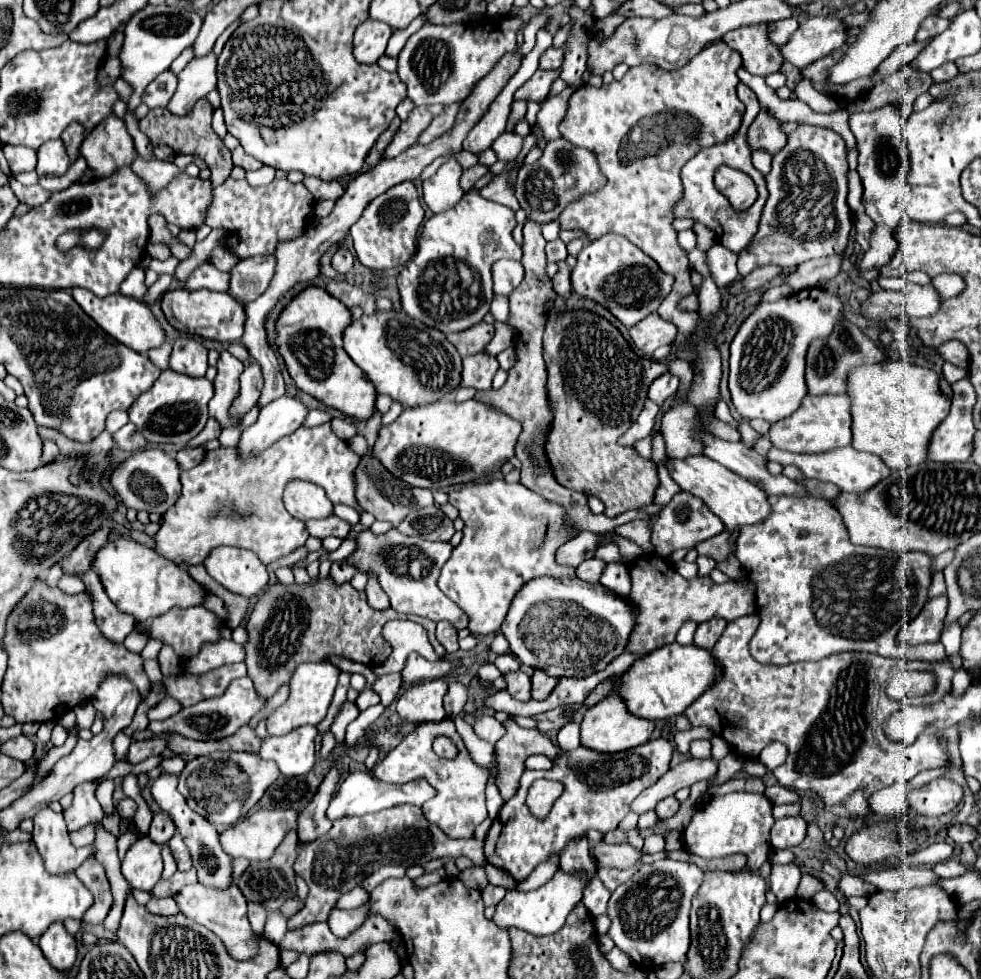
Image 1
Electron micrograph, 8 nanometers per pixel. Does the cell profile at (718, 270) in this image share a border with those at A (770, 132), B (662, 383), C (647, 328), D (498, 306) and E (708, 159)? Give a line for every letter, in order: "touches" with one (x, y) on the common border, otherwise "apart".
A: apart
B: apart
C: apart
D: apart
E: touches (726, 248)

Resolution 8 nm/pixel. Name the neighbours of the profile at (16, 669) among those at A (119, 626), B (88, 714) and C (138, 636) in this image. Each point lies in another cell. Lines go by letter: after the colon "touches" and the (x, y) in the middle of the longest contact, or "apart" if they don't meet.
A: touches (95, 624)
B: touches (80, 702)
C: touches (129, 650)

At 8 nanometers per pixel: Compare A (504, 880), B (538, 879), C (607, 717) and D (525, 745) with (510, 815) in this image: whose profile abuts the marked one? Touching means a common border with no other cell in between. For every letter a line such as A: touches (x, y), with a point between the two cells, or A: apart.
A: touches (504, 870)
B: touches (537, 866)
C: touches (613, 752)
D: touches (518, 787)

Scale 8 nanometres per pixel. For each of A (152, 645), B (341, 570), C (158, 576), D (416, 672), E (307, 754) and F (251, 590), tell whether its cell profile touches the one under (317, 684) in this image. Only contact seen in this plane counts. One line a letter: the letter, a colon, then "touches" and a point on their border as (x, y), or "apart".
A: apart
B: apart
C: apart
D: apart
E: touches (292, 730)
F: apart

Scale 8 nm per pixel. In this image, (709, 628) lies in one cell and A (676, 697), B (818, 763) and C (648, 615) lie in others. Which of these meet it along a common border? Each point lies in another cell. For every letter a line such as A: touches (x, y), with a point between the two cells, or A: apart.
A: touches (702, 647)
B: touches (720, 636)
C: touches (713, 618)

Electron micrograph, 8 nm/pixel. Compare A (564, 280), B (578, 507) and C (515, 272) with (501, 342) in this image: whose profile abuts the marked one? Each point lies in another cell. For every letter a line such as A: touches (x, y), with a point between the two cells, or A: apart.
A: apart
B: touches (515, 331)
C: apart

